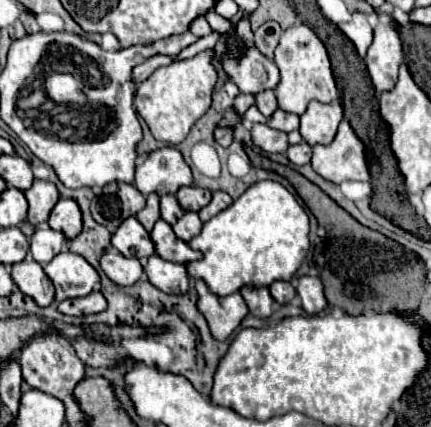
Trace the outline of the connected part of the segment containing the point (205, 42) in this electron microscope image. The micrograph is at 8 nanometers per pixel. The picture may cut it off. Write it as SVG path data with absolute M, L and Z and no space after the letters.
M210 33L210 35L206 35L206 37L202 37L198 43L186 47L186 49L178 55L178 59L190 59L190 57L194 57L194 55L206 51L206 49L212 49L220 39L222 39L220 33Z

